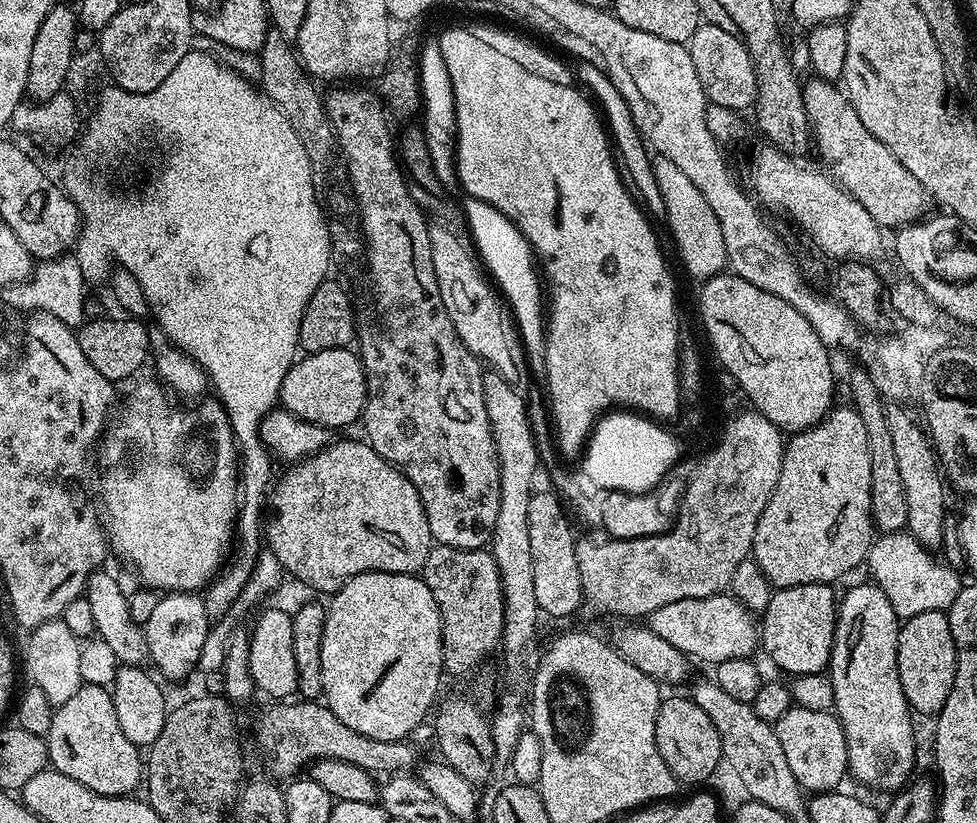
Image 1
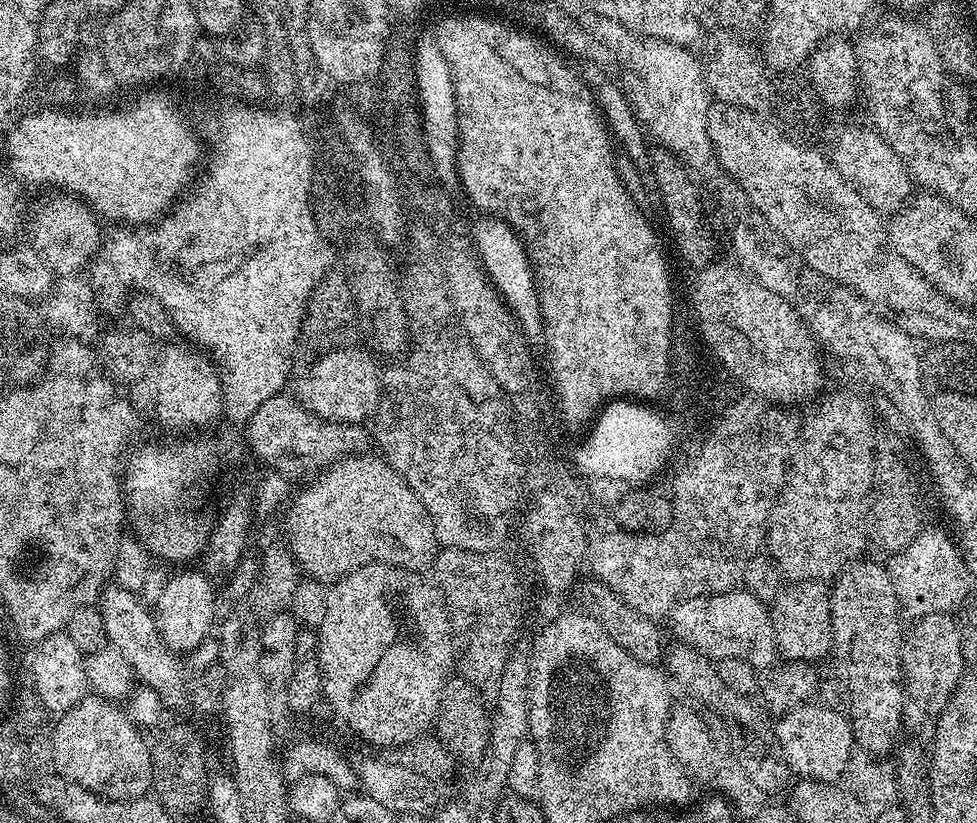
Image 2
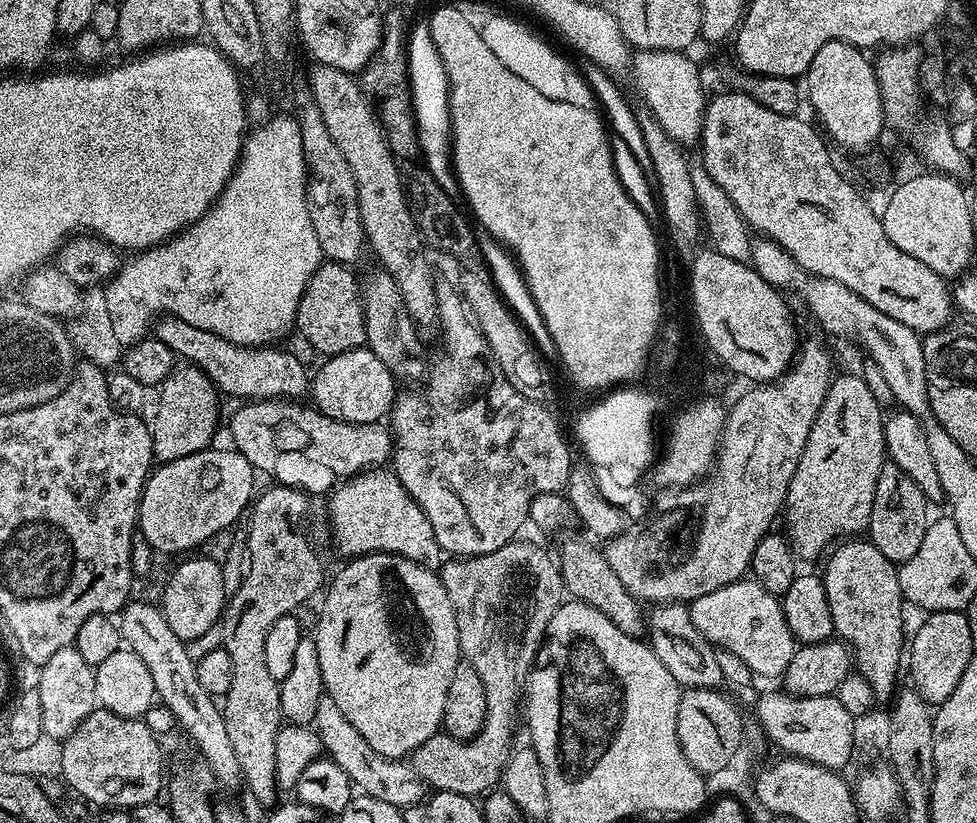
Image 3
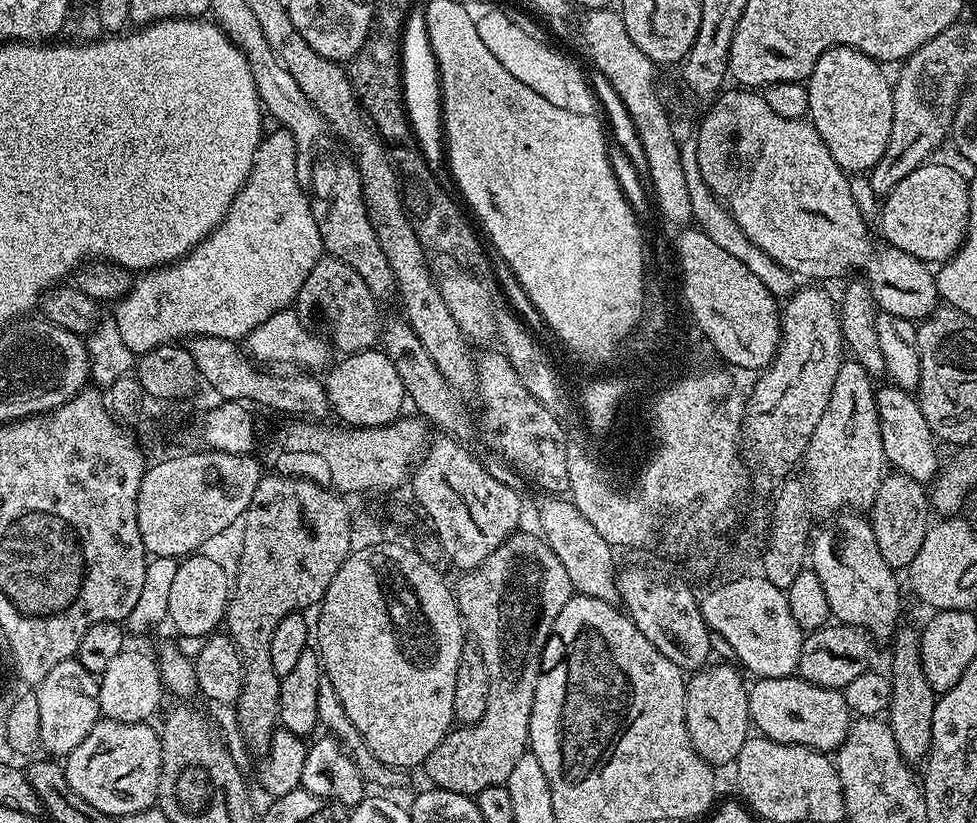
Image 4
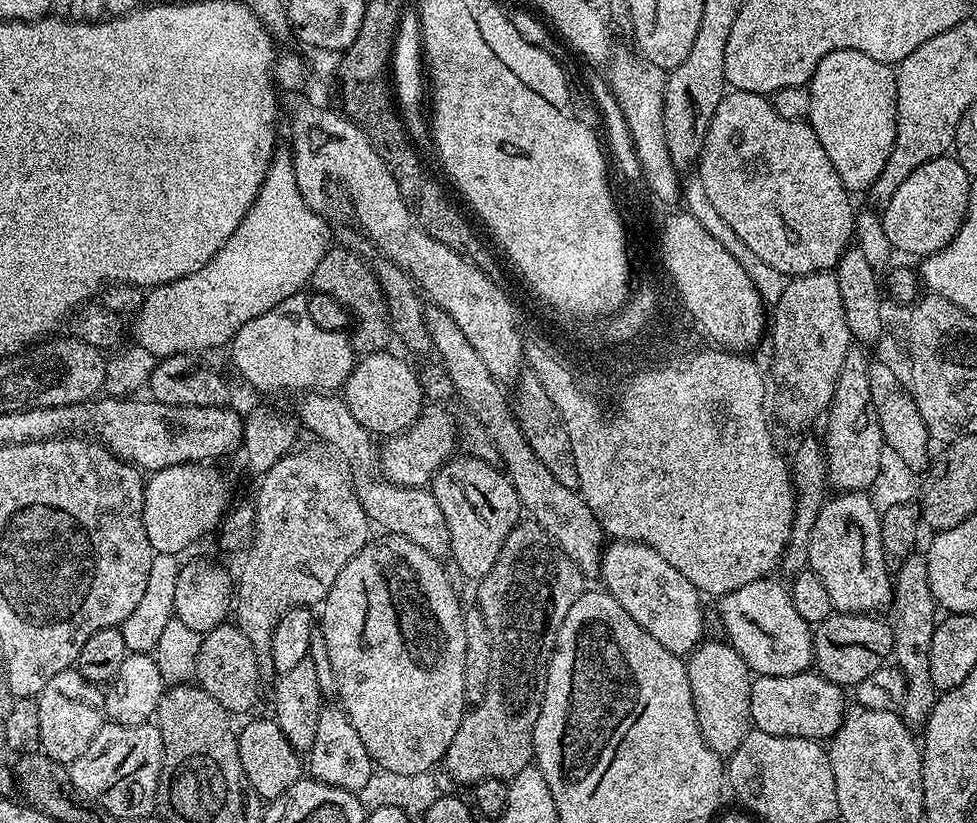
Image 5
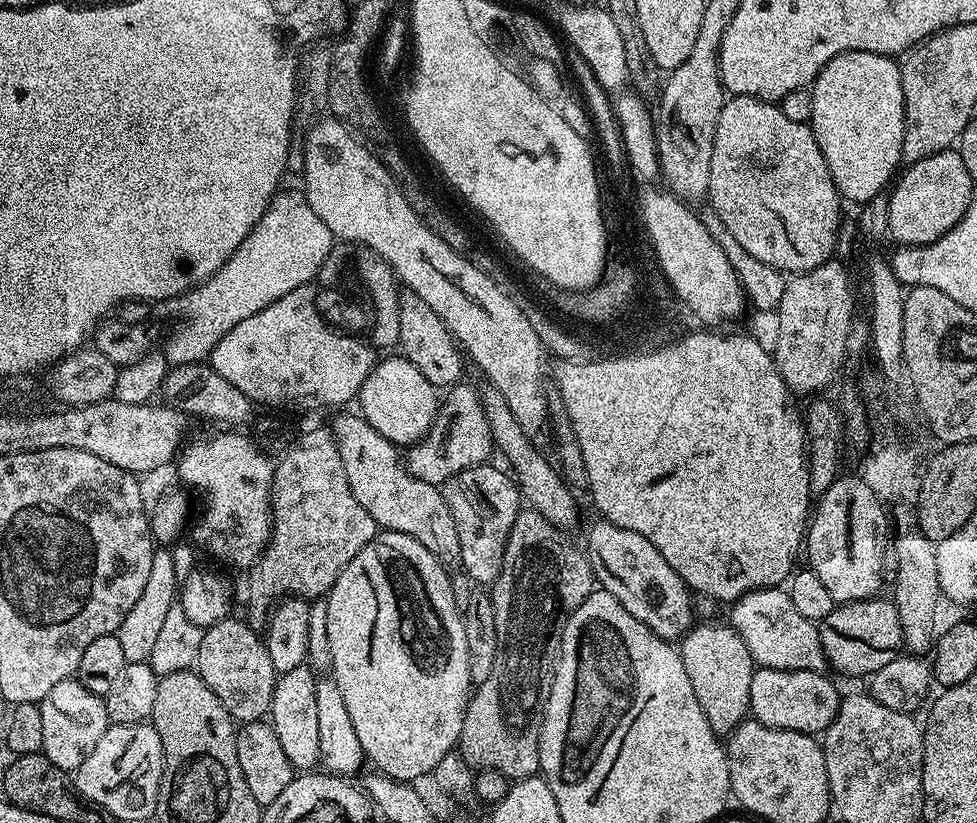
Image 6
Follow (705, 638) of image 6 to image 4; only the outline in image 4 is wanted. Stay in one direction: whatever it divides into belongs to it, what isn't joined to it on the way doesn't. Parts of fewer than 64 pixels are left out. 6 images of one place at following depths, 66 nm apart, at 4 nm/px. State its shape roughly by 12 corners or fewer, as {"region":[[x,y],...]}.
{"region":[[739,667],[687,677],[686,730],[713,766],[750,739]]}

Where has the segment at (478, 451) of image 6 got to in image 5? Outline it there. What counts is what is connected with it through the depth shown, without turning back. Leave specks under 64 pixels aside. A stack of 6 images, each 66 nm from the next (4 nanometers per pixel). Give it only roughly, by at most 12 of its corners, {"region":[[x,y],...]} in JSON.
{"region":[[425,407],[378,452],[385,480],[431,485],[453,459],[456,424]]}

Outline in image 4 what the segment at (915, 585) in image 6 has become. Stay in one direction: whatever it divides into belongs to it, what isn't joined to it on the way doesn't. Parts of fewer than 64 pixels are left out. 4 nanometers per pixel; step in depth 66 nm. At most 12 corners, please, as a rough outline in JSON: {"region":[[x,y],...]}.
{"region":[[919,631],[891,637],[886,723],[908,762],[932,749],[938,693],[922,670]]}

